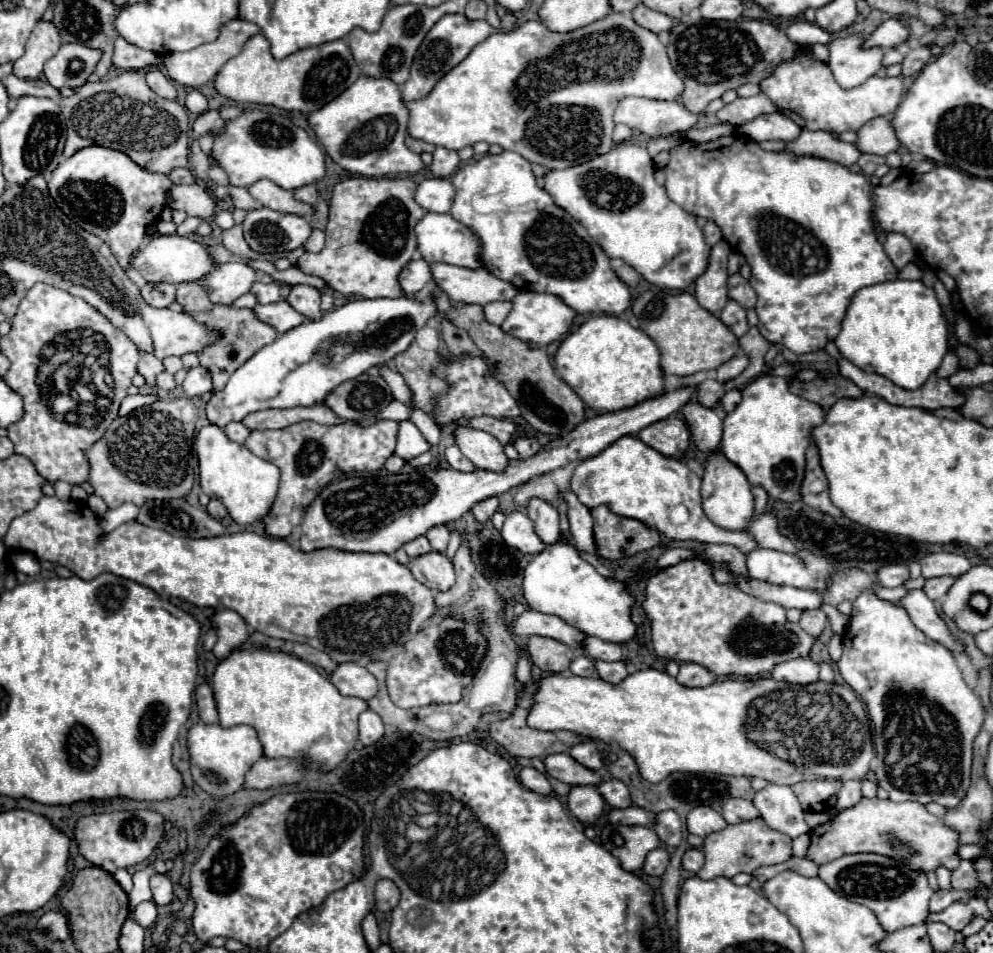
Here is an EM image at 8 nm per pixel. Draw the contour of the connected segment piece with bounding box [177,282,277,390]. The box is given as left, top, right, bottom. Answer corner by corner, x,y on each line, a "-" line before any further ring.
187,282
187,284
179,284
177,286
177,302
185,306
185,312
193,314
193,318
197,318
199,322
207,322
211,324
211,328
215,330
223,330
223,338
213,344
213,346
207,346
201,354
199,354
199,360
201,360
201,366
209,370
211,378
213,378
213,390
223,390
223,386
227,384
229,376
241,366
245,364
257,350
261,350
263,346
271,344
277,336
277,332
255,318
253,310
245,308
245,310
235,310
231,306
217,306
217,304
211,304
209,302
209,296
205,294
205,288
197,282

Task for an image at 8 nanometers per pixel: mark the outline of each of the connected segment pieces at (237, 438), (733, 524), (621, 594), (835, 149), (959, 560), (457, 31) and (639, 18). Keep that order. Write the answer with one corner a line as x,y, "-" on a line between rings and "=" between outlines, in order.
231,422
231,424
225,426
225,434
227,434
227,438
233,440
233,442
239,442
239,444
245,442
245,438
249,436
249,432
251,432
251,430
245,428
241,422
=
713,452
707,458
705,474
703,474
703,486
701,486
701,498
703,498
705,516
719,528
745,530
753,518
751,484
747,482
745,474
735,464
727,462
727,458
721,452
=
559,492
557,510
561,516
561,540
557,544
545,546
523,572
523,596
531,610
559,616
563,622
577,626
577,630
601,638
605,642
625,644
635,638
635,624
629,618
633,598
627,594
619,580
603,578
589,562
585,562
579,552
569,544
569,520
567,502
=
801,130
799,138
785,146
785,152
797,154
797,156
823,158
829,162
837,162
841,166
851,166
861,156
861,152
853,144
839,142
833,134
811,132
811,130
=
939,552
929,554
921,560
923,578
937,578
937,576
961,576
973,568
973,564
959,554
=
447,14
443,18
437,20
437,24
429,30
429,34
425,36
425,40
421,42
415,60
411,64
411,76
409,80
401,86
403,92
403,100
405,102
413,102
417,98
423,98
425,94
429,94
429,90
451,70
455,68
459,62
463,62
469,52
483,42
489,34
493,32
493,28
485,22
485,20
467,20
463,14
=
639,4
639,6
633,10
633,20
635,20
639,26
643,26
643,28
655,32
655,34
659,34
659,32
669,32
669,30
673,28
673,24
675,24
669,16
657,12
657,10
651,10
651,8
643,6
643,4

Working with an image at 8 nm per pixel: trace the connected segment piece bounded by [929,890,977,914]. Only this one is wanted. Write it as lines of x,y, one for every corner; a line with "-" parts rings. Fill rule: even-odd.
945,890
935,892
931,896
931,902
929,902
929,912
931,914
943,912
951,902
955,902
955,900
969,900
971,896
977,896
977,894
975,892
953,892
953,890
949,890
949,892
945,892

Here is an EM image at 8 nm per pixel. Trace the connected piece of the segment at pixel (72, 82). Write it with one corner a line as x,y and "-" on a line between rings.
63,44
59,52
45,64
43,74
47,82
55,88
61,86
79,88
95,70
99,58
101,58
99,50
89,50
87,46
77,44

